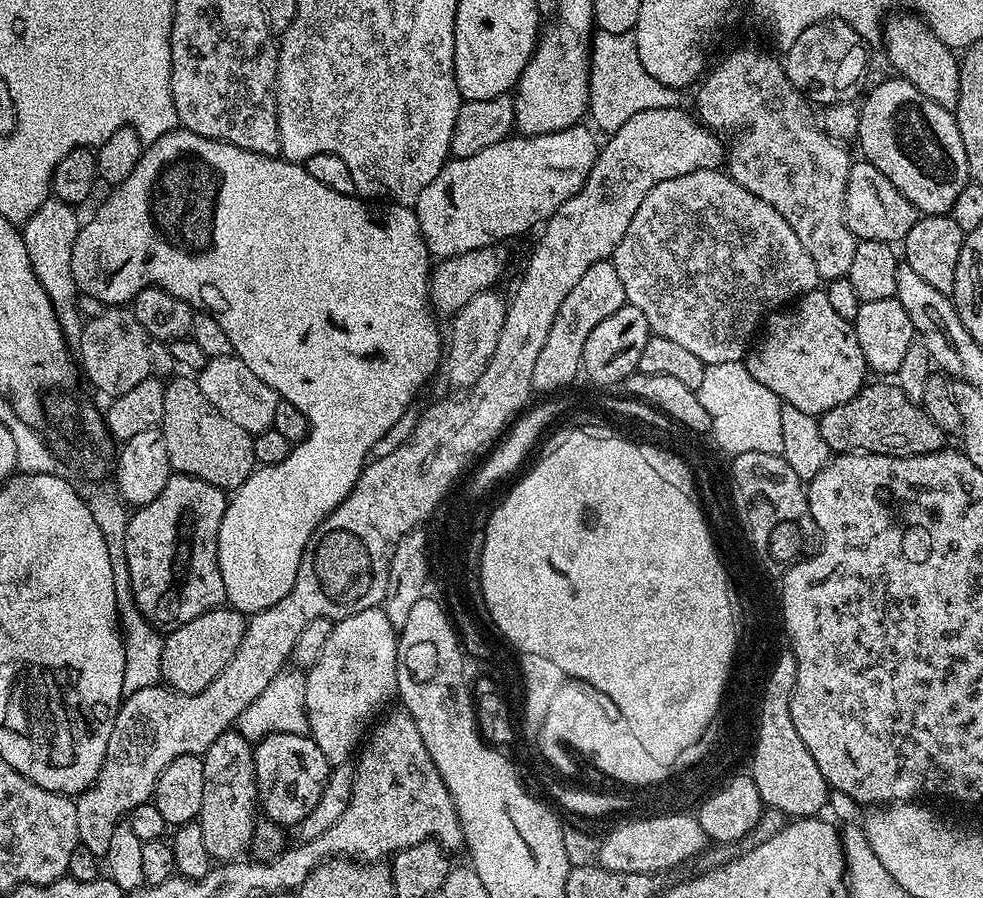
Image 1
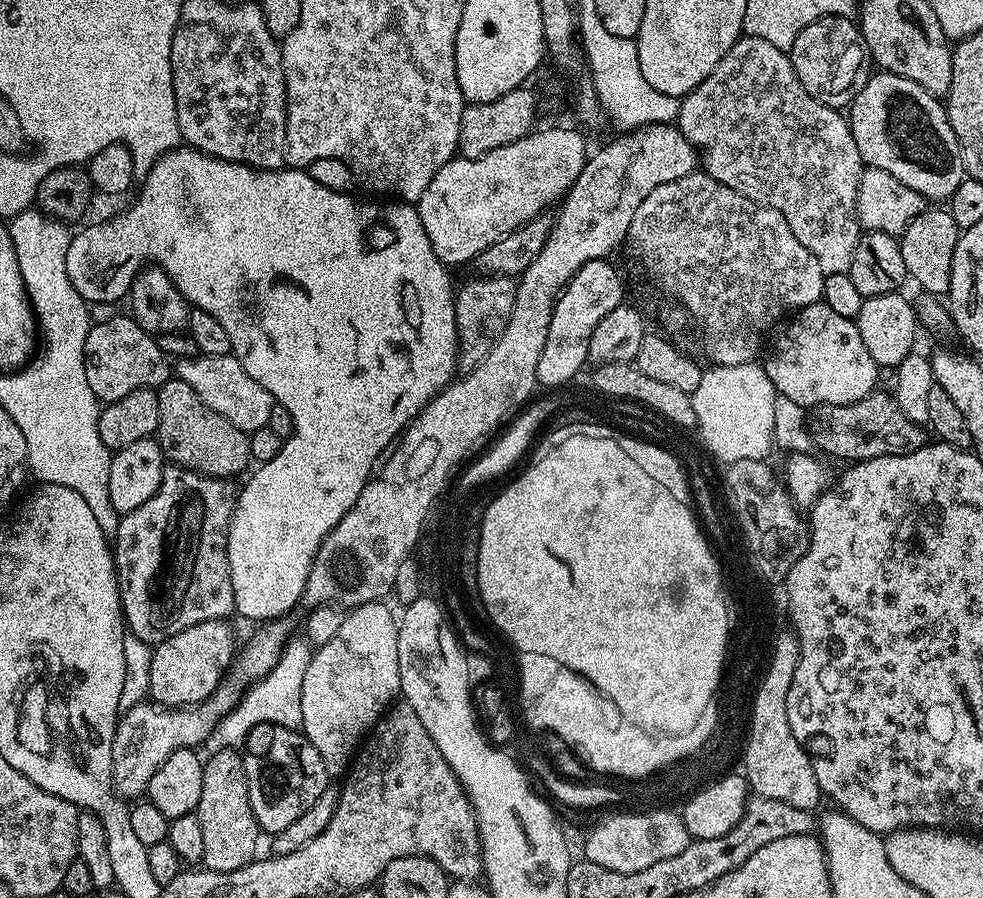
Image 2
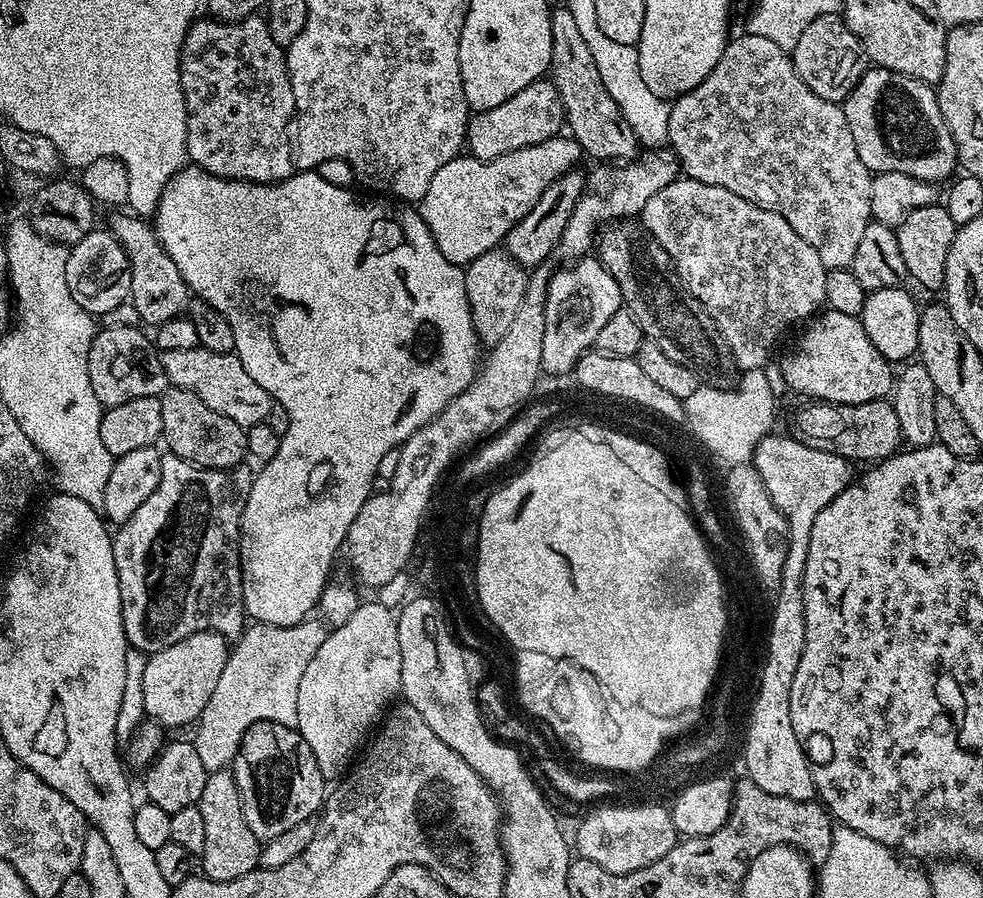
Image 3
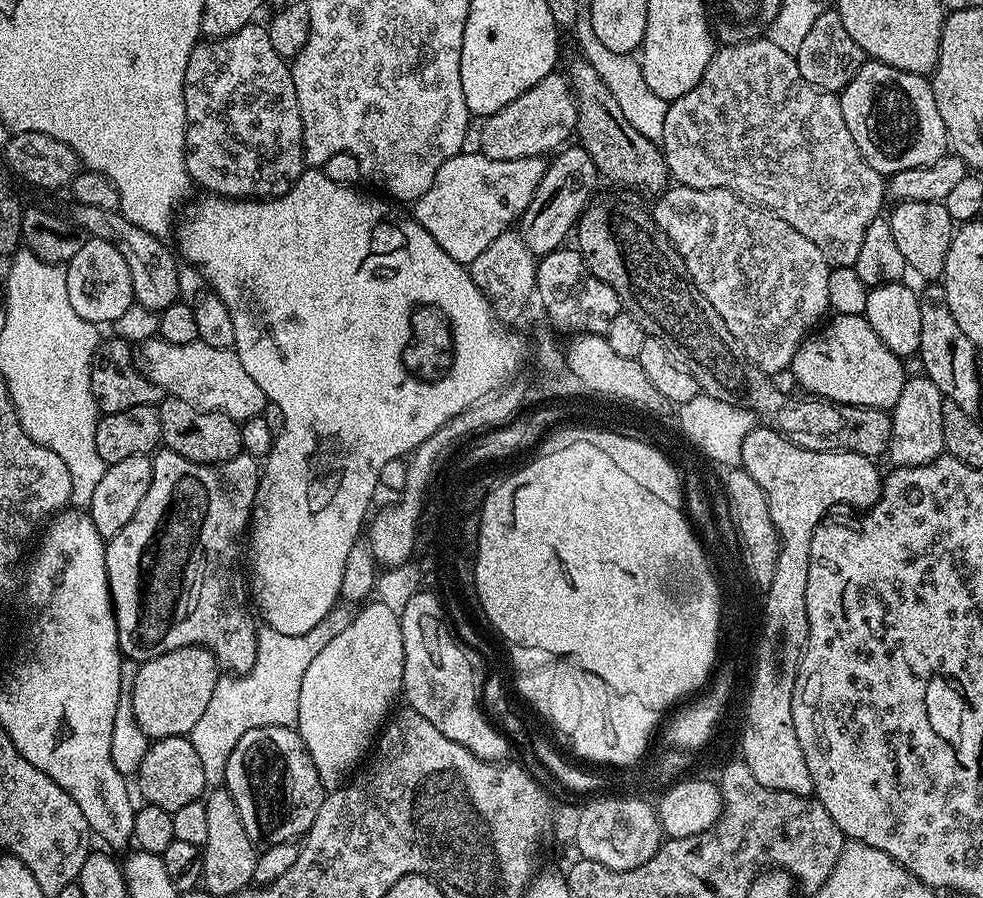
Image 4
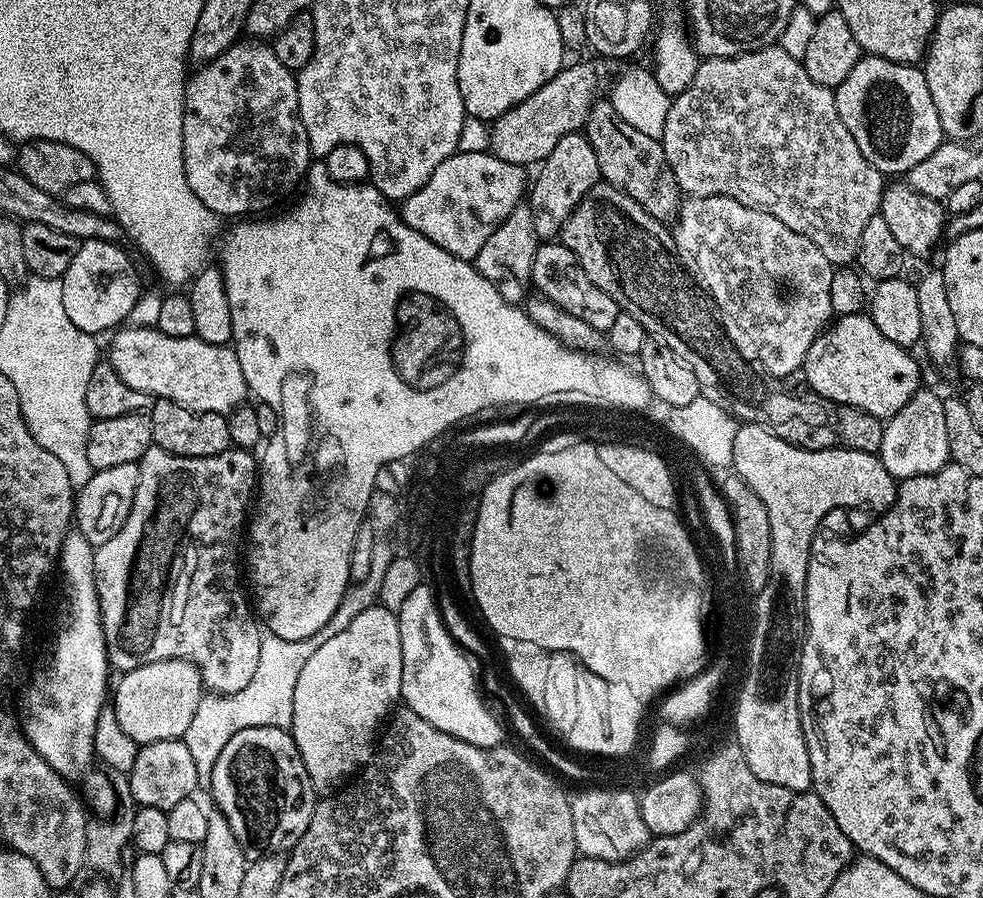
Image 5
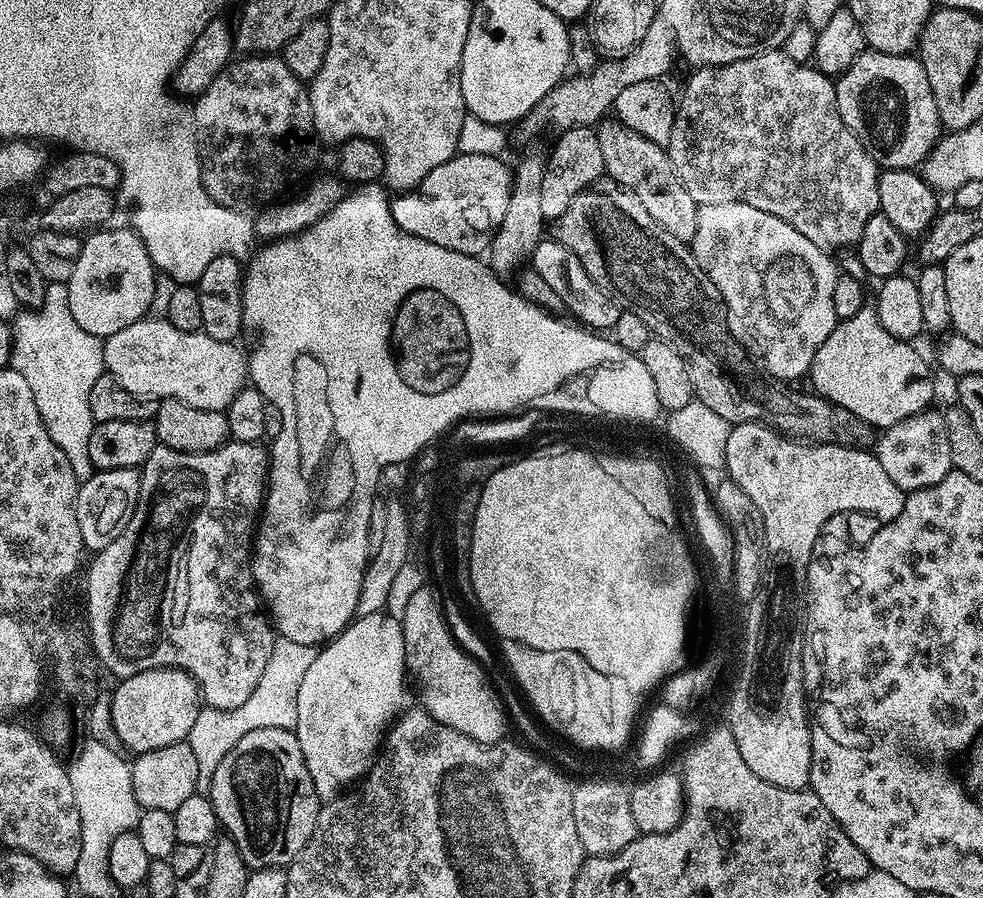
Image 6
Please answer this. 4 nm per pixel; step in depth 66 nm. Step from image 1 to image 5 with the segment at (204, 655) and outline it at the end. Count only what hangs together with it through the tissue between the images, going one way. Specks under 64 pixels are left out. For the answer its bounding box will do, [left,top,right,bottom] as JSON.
[114,660,206,745]

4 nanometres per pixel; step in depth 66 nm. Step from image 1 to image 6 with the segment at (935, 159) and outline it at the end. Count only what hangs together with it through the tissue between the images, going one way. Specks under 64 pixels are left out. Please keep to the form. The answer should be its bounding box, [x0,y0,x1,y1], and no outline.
[835,50,942,169]

